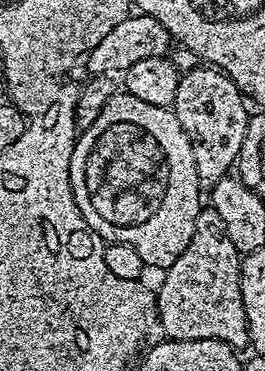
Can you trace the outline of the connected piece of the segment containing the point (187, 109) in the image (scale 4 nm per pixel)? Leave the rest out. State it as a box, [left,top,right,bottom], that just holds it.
[173,67,249,186]

